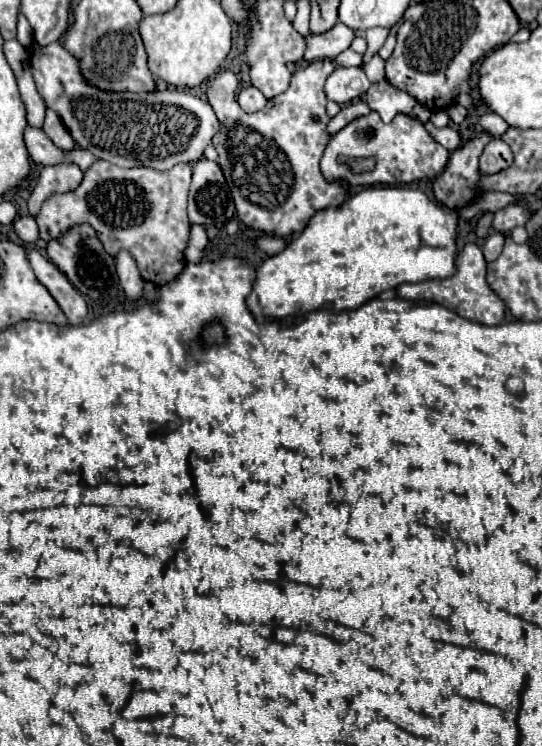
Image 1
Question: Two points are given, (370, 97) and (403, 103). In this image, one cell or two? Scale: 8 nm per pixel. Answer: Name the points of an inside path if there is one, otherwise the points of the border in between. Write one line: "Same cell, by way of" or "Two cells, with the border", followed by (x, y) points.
Same cell, by way of (402, 103)

